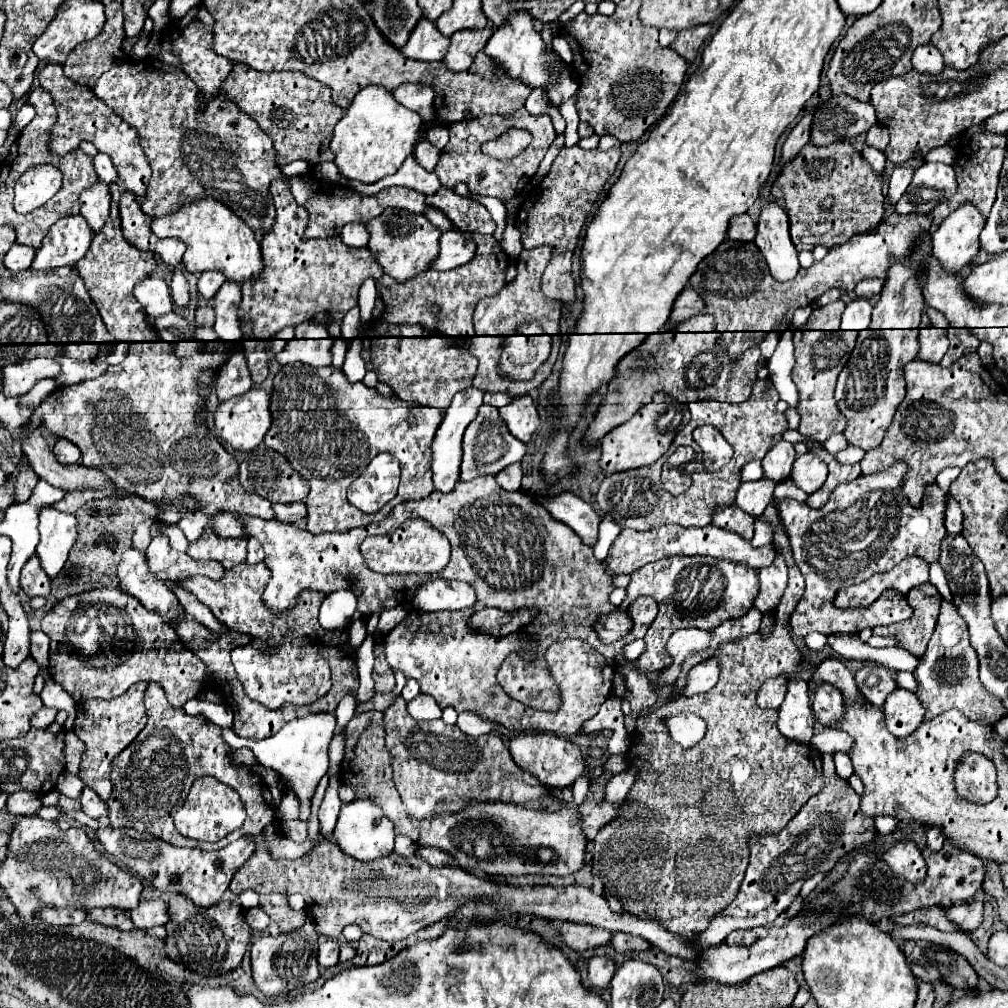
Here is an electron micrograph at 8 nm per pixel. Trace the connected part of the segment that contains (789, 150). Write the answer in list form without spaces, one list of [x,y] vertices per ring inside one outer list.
[[[813,112],[805,114],[799,124],[789,132],[785,144],[783,144],[783,156],[781,156],[781,164],[789,162],[791,158],[795,158],[799,154],[799,150],[809,142],[809,132],[811,132],[811,120],[813,120]]]

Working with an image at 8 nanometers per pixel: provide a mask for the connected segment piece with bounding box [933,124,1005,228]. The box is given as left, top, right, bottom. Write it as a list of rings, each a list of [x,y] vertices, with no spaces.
[[[977,124],[965,130],[961,136],[961,142],[957,144],[957,160],[953,162],[953,168],[957,174],[957,192],[947,202],[943,202],[933,210],[933,226],[937,228],[947,218],[947,214],[951,214],[959,204],[965,204],[965,202],[973,202],[977,210],[981,210],[981,214],[987,218],[993,206],[1003,160],[1005,160],[1005,134],[985,130],[985,124]]]

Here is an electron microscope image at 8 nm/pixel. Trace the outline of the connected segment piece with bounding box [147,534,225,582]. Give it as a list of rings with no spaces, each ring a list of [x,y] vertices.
[[[157,534],[151,540],[147,548],[147,560],[153,574],[157,574],[165,582],[171,578],[173,582],[181,582],[197,574],[211,576],[213,580],[217,580],[221,574],[225,574],[225,568],[219,562],[197,562],[189,554],[173,550],[165,534]]]

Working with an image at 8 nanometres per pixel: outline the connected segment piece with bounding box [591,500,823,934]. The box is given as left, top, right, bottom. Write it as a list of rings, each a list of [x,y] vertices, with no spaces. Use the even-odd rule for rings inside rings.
[[[775,500],[769,504],[769,508],[765,510],[765,518],[769,518],[779,530],[775,534],[775,544],[781,544],[783,548],[783,554],[785,554],[785,562],[789,566],[789,586],[775,610],[775,634],[771,638],[761,638],[759,634],[751,634],[749,638],[743,638],[741,642],[731,642],[731,644],[725,644],[721,650],[717,650],[717,656],[721,658],[721,678],[717,682],[715,688],[711,688],[709,692],[705,694],[695,694],[691,698],[683,698],[683,700],[675,700],[670,703],[666,703],[661,708],[648,713],[646,715],[640,715],[636,721],[636,730],[633,736],[633,744],[627,752],[627,762],[631,766],[635,766],[639,770],[639,776],[637,776],[637,782],[631,786],[629,790],[629,804],[623,808],[621,816],[615,818],[609,826],[601,828],[597,838],[595,838],[595,852],[593,852],[593,860],[591,860],[591,866],[593,866],[593,874],[599,876],[599,880],[607,886],[607,890],[617,896],[623,904],[625,910],[637,914],[637,916],[645,916],[649,914],[651,918],[657,918],[657,922],[661,922],[661,926],[665,926],[667,930],[673,930],[677,934],[699,934],[703,932],[703,922],[707,922],[709,918],[717,916],[723,911],[737,896],[739,892],[741,882],[743,882],[743,874],[745,874],[745,866],[747,866],[747,860],[749,860],[749,850],[747,850],[747,834],[753,830],[753,828],[783,828],[801,808],[803,804],[815,796],[821,786],[823,786],[823,768],[821,768],[821,752],[809,744],[801,744],[801,742],[793,742],[789,738],[785,738],[779,730],[777,730],[777,712],[775,710],[761,710],[755,702],[757,698],[757,690],[759,686],[763,684],[763,680],[771,678],[771,676],[781,676],[781,674],[787,674],[787,672],[795,672],[799,668],[799,662],[801,662],[801,652],[795,648],[791,636],[789,636],[789,630],[787,630],[787,618],[791,616],[791,610],[795,608],[795,604],[799,602],[801,594],[803,594],[803,576],[799,572],[799,568],[795,566],[793,562],[793,556],[791,556],[791,546],[789,546],[789,536],[787,532],[781,528],[781,518],[779,518],[779,512],[775,510]],[[689,712],[701,716],[705,722],[707,722],[707,734],[705,738],[693,746],[693,748],[681,748],[677,744],[673,744],[673,740],[665,734],[665,728],[661,726],[660,719],[667,716],[673,716],[678,713]]]

